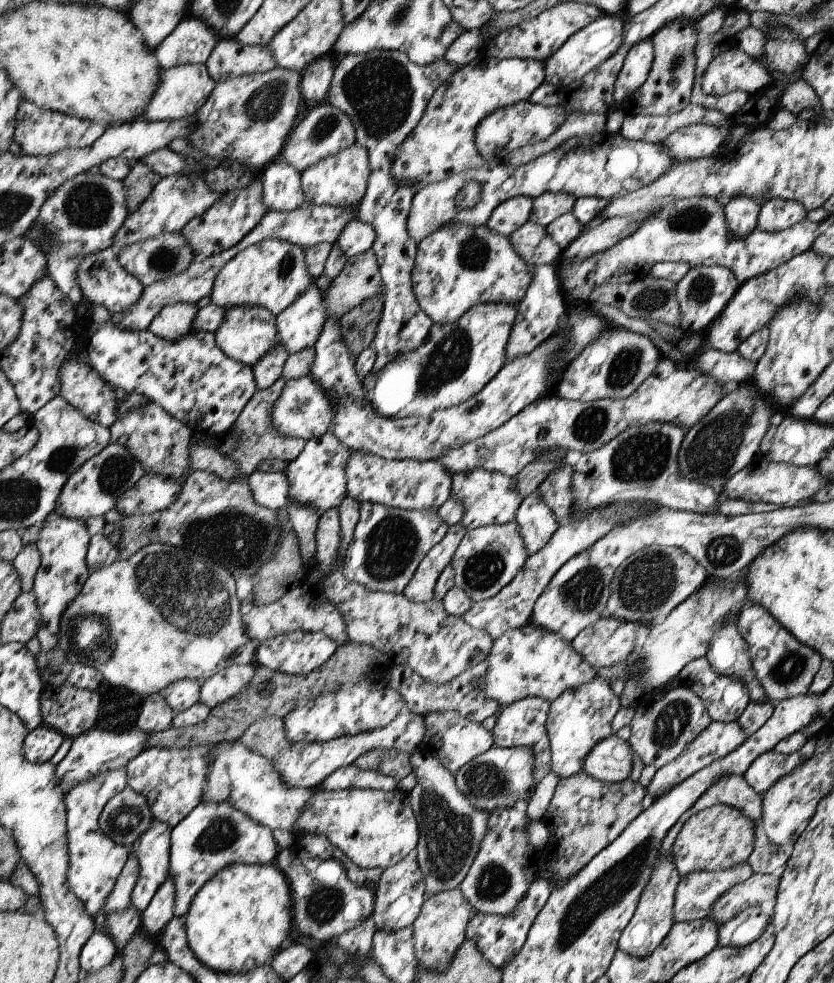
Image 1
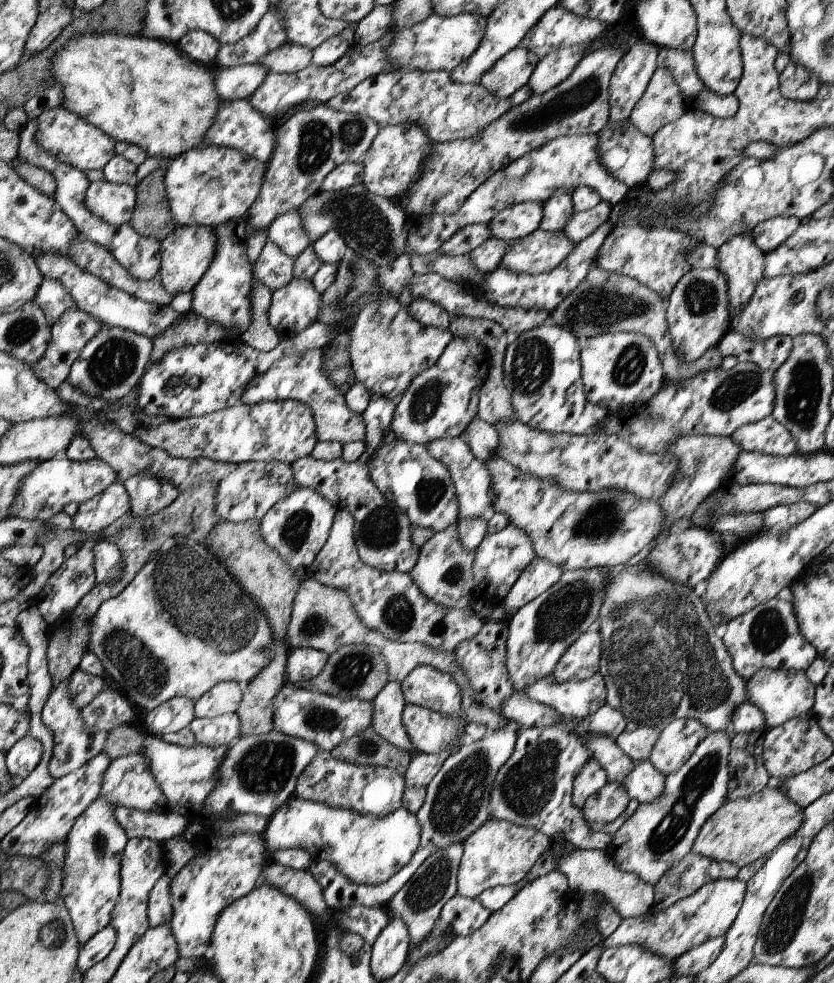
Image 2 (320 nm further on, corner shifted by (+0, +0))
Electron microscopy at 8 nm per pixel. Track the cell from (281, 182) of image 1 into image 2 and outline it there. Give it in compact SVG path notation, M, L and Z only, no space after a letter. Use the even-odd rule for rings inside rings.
M297 209L286 210L272 222L267 231L267 241L275 243L294 260L312 244L302 226L300 212Z

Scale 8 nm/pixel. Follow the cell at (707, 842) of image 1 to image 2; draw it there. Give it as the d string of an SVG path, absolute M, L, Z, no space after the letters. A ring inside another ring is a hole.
M774 779L753 796L737 800L728 799L707 822L704 822L696 836L692 852L712 861L736 864L742 869L744 866L752 865L758 858L768 858L780 842L796 833L803 821L803 810L778 788L778 783Z

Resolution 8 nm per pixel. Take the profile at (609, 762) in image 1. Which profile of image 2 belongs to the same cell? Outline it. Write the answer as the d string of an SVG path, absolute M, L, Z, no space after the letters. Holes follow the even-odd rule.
M649 758L644 762L634 762L628 776L622 780L629 799L636 799L640 804L651 802L664 792L664 774L652 765Z

